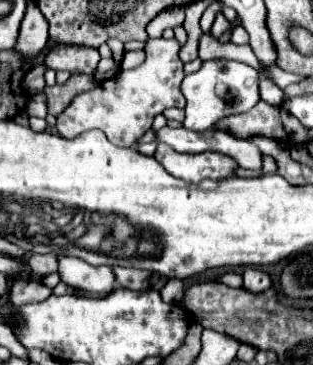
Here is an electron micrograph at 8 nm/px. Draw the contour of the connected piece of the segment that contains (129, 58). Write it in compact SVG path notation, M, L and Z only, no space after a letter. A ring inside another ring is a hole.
M137 49L137 51L127 51L127 53L123 55L121 69L123 69L123 71L133 69L133 67L137 67L143 59L145 59L145 51L143 51L143 49Z

